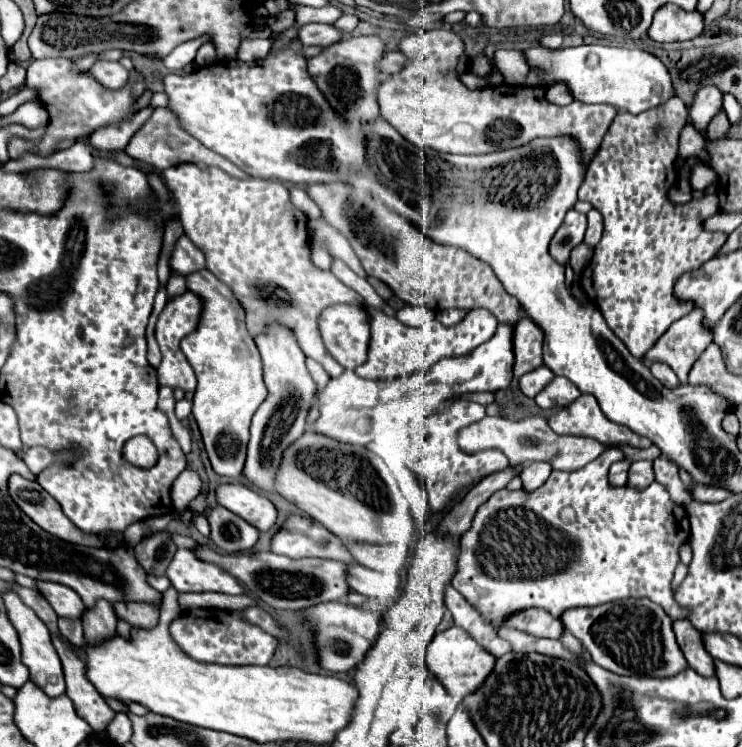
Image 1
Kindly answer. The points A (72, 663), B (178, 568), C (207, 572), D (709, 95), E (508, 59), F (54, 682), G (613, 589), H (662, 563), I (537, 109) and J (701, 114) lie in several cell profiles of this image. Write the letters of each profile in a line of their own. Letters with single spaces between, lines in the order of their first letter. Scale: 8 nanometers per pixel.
A
B C
D J
E
F
G H
I

